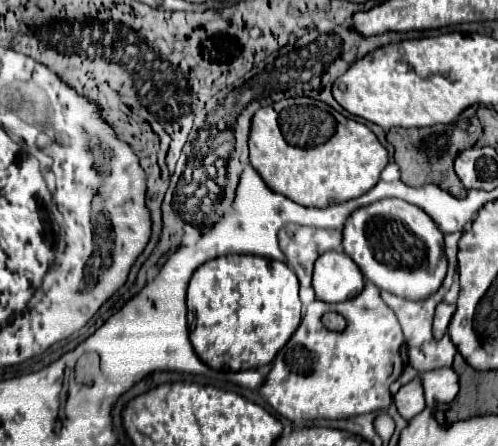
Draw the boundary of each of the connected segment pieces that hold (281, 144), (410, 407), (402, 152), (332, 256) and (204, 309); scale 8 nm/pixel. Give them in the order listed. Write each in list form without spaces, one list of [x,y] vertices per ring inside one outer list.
[[[287,98],[257,110],[249,130],[249,162],[271,190],[303,206],[325,208],[369,192],[389,162],[387,148],[361,122],[313,98]]]
[[[413,380],[413,382],[405,384],[405,386],[401,386],[401,390],[393,396],[393,402],[395,402],[399,414],[405,420],[411,420],[413,416],[417,416],[425,408],[425,398],[423,398],[421,382]]]
[[[473,120],[473,134],[471,134],[471,124],[443,124],[443,126],[433,126],[433,128],[391,128],[387,132],[387,142],[395,146],[395,162],[401,166],[401,180],[405,184],[413,186],[423,186],[423,184],[435,184],[447,190],[449,194],[457,198],[465,198],[467,190],[461,186],[461,180],[457,178],[453,170],[453,160],[455,156],[473,146],[481,134],[481,126],[477,126],[477,120]]]
[[[329,250],[315,262],[313,290],[321,302],[345,302],[363,290],[363,274],[347,254]]]
[[[231,254],[201,264],[186,296],[187,323],[197,356],[215,370],[255,370],[269,364],[301,322],[299,282],[279,260]]]

